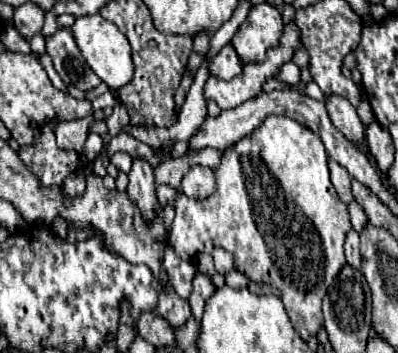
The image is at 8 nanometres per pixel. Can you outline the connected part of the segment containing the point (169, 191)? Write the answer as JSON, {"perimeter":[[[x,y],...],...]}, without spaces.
{"perimeter":[[[159,185],[159,187],[157,187],[157,197],[159,197],[159,203],[161,203],[161,207],[175,205],[177,189],[173,189],[171,185]]]}

